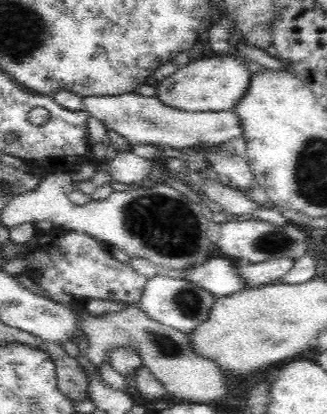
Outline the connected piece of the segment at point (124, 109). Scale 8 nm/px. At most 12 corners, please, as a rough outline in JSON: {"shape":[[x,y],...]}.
{"shape":[[136,92],[83,98],[130,145],[220,145],[235,109],[186,112]]}

